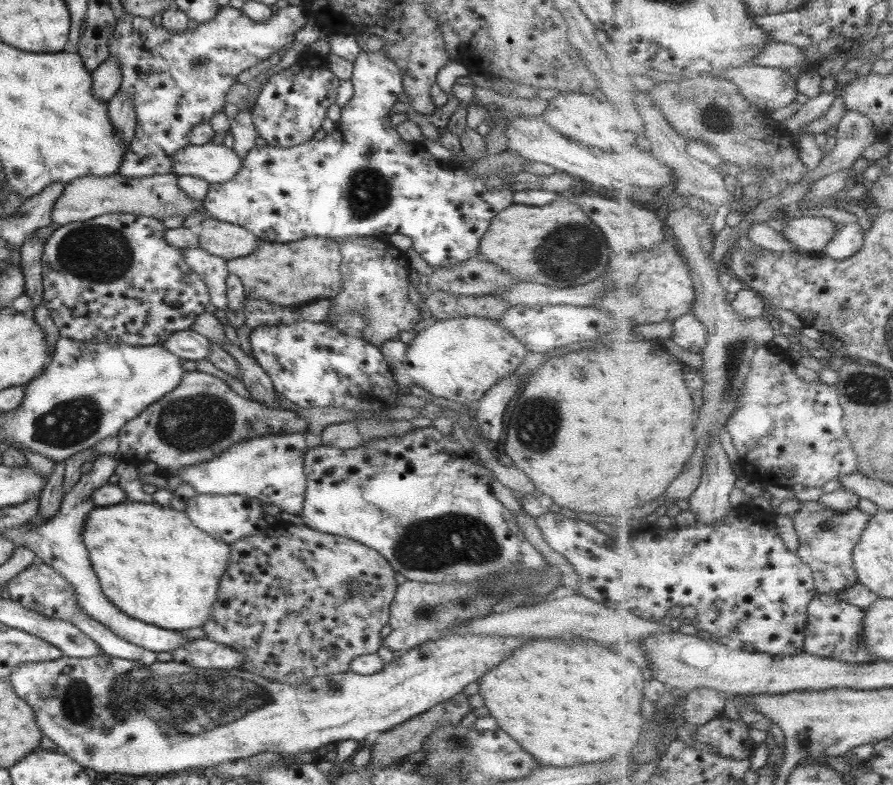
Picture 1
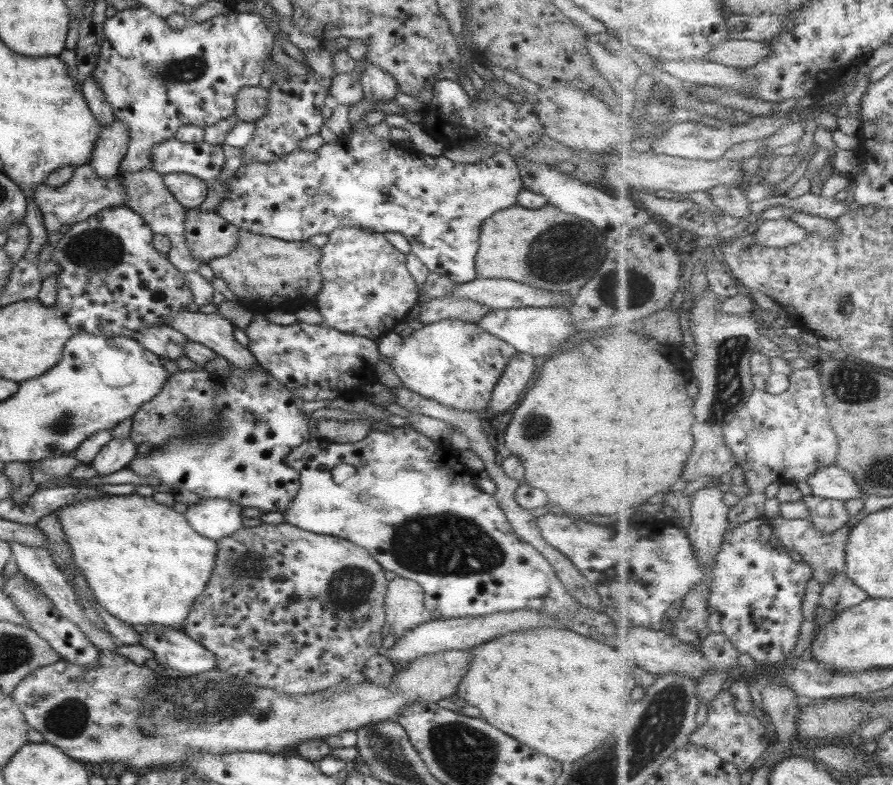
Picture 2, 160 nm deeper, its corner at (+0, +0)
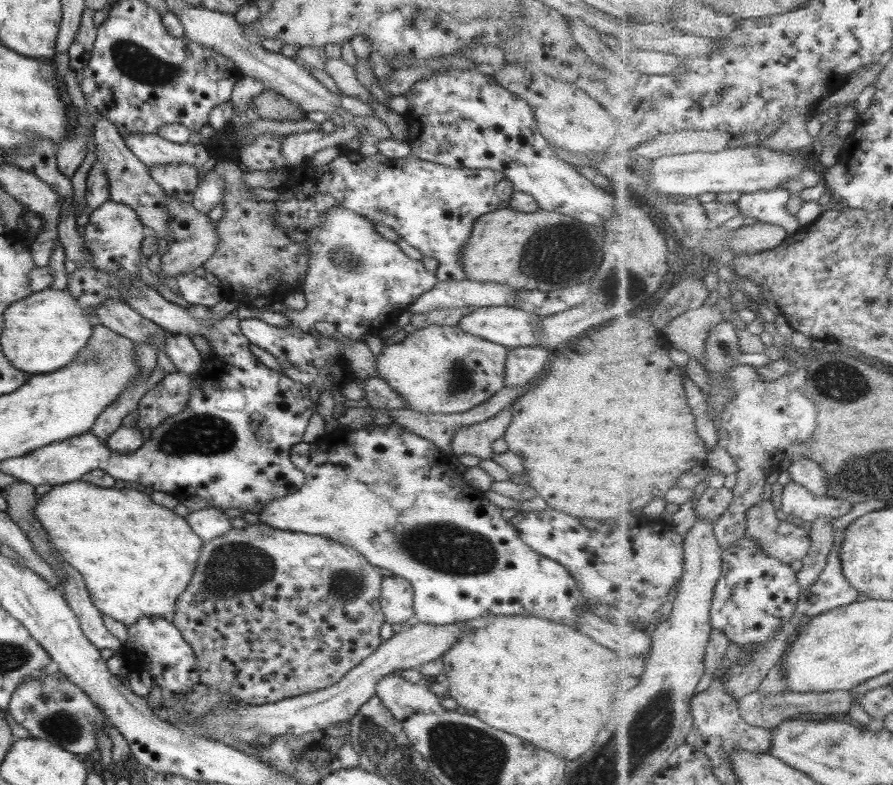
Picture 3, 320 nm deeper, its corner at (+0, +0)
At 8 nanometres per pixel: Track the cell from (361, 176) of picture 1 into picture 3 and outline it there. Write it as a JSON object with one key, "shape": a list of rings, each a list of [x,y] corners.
{"shape":[[[356,150],[349,156],[339,154],[334,160],[320,167],[312,167],[310,159],[307,162],[300,162],[295,167],[285,167],[285,173],[275,190],[283,194],[269,204],[273,204],[275,208],[273,220],[283,232],[287,230],[304,232],[315,228],[319,223],[325,222],[323,216],[329,208],[345,208],[365,218],[372,225],[383,224],[393,229],[398,238],[403,238],[407,244],[419,250],[421,255],[437,259],[438,267],[434,272],[437,281],[465,279],[458,263],[458,252],[465,239],[468,239],[473,222],[487,212],[508,207],[509,199],[514,192],[513,185],[505,179],[505,175],[501,175],[501,172],[462,167],[448,168],[415,159],[410,155],[397,160],[385,158],[379,153],[363,157]]]}

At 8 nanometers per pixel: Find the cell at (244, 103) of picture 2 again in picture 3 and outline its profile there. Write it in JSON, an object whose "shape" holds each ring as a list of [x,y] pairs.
{"shape":[[[263,90],[251,103],[255,105],[255,112],[259,117],[276,121],[298,121],[302,118],[300,108],[289,102],[287,97],[271,90]]]}

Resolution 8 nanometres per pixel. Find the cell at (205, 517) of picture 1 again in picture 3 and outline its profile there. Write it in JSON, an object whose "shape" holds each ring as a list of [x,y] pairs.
{"shape":[[[207,506],[201,510],[189,511],[184,519],[203,542],[217,538],[231,529],[229,520],[218,507]]]}

